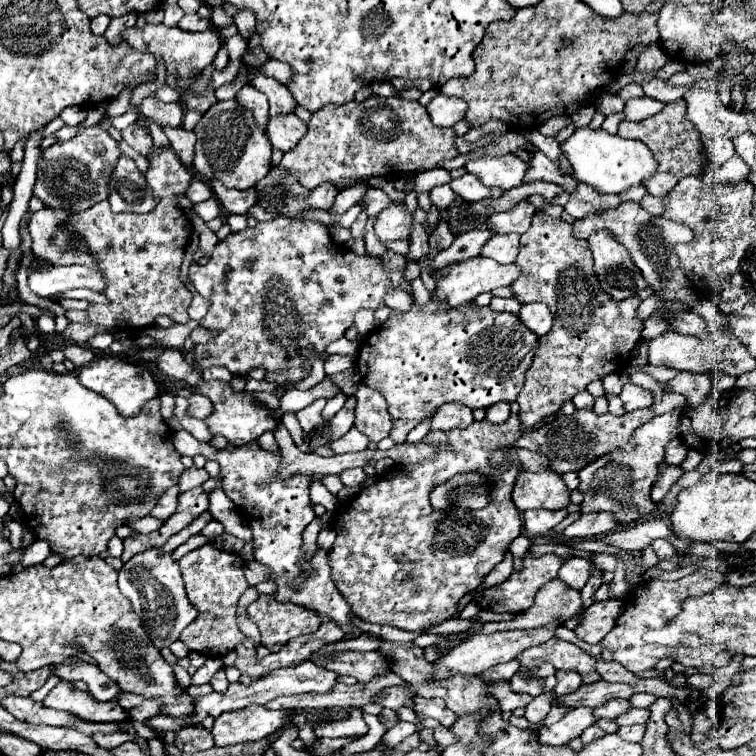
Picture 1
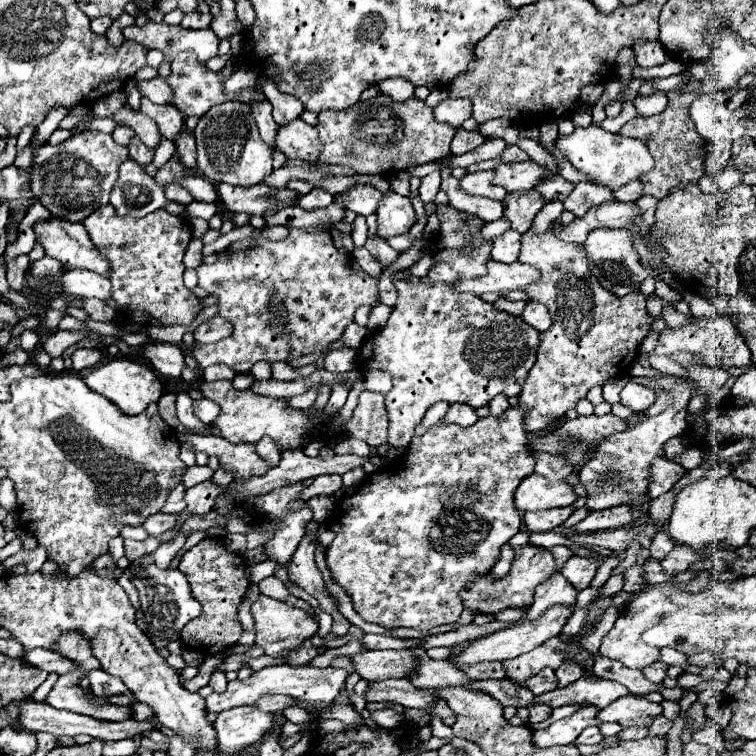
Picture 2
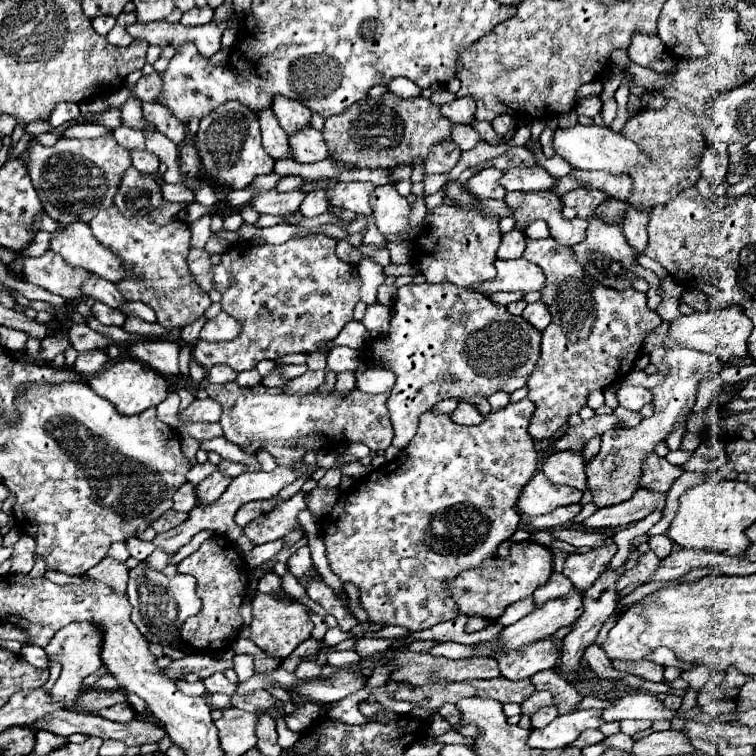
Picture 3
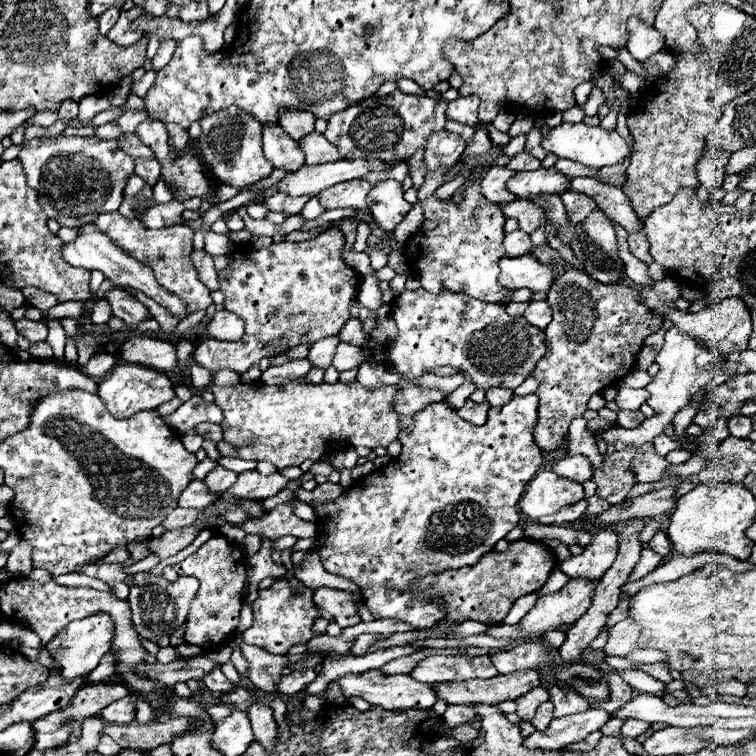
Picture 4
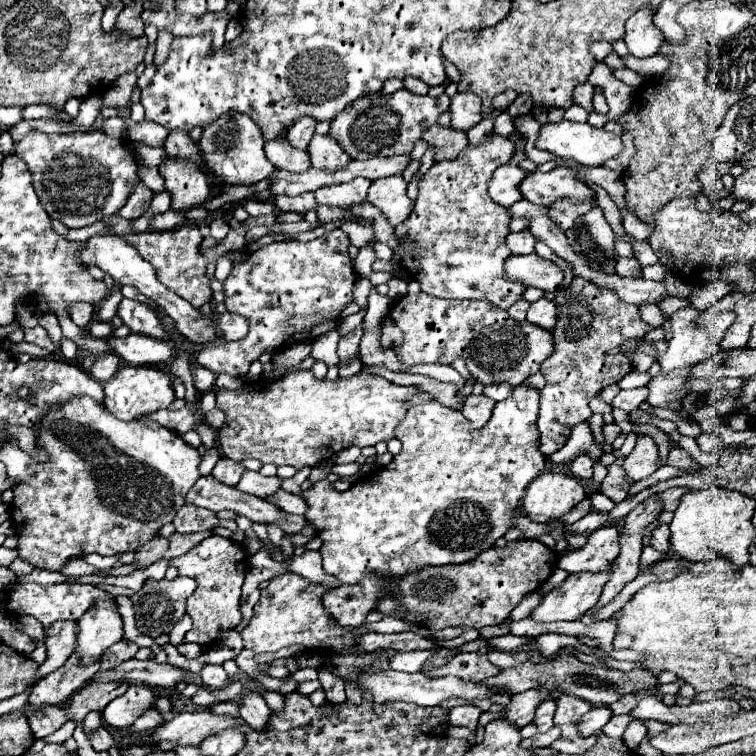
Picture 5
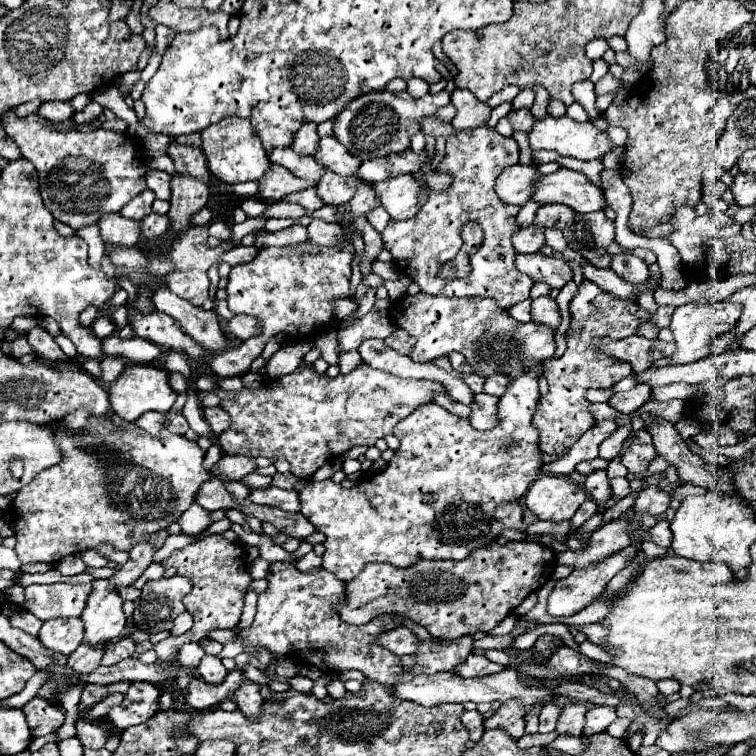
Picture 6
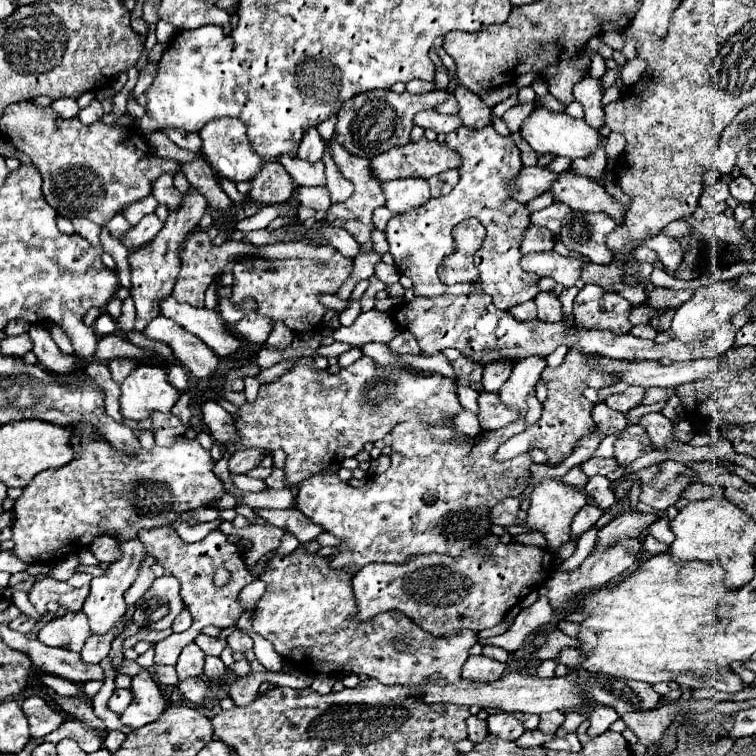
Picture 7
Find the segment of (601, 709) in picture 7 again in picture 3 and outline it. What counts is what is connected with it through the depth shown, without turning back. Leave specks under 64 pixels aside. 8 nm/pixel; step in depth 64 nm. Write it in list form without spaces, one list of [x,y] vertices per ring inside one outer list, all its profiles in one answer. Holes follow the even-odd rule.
[[[578,710],[554,718],[548,726],[532,730],[528,746],[532,748],[564,748],[572,744],[586,728],[600,728],[602,710]]]

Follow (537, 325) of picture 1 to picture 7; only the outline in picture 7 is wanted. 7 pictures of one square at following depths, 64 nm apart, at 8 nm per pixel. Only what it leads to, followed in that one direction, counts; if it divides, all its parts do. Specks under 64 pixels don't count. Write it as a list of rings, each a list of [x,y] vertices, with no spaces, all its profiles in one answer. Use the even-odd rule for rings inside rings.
[[[540,292],[534,302],[538,308],[538,320],[542,322],[560,322],[562,320],[562,306],[552,292]]]

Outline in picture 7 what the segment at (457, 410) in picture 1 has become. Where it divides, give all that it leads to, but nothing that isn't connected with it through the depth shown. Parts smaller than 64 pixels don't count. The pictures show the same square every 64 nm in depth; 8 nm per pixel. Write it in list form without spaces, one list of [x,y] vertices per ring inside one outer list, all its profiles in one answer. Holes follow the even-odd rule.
[[[480,392],[478,396],[478,406],[480,406],[480,412],[478,412],[478,422],[480,422],[480,428],[482,430],[496,430],[496,428],[502,428],[510,422],[516,420],[516,412],[514,410],[508,410],[498,394],[488,394],[488,392]]]

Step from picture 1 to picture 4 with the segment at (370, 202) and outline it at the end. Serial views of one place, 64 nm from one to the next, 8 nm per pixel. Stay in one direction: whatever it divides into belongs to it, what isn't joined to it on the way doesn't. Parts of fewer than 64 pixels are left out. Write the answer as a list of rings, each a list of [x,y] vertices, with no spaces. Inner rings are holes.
[[[356,178],[348,180],[344,184],[336,184],[324,192],[320,192],[320,204],[330,210],[330,208],[356,208],[356,210],[366,210],[366,196],[370,192],[370,182]]]

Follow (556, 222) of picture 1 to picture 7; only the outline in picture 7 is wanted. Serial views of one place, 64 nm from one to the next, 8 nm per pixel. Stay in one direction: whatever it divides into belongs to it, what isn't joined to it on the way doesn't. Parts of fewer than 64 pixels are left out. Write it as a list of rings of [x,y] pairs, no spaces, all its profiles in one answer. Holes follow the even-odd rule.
[[[586,284],[574,300],[574,328],[578,330],[610,330],[612,334],[630,334],[628,320],[632,306],[620,294],[606,292],[596,284]],[[570,348],[568,354],[564,356],[564,362],[556,368],[546,366],[542,372],[542,380],[548,386],[548,398],[542,404],[542,416],[534,426],[528,426],[528,430],[524,434],[516,434],[512,436],[506,444],[500,446],[500,450],[496,452],[496,460],[508,460],[518,456],[518,452],[526,452],[530,446],[540,448],[546,452],[548,456],[548,464],[558,464],[560,460],[564,460],[568,454],[572,454],[574,444],[588,432],[592,432],[596,428],[590,412],[594,408],[592,402],[588,402],[582,392],[586,386],[590,388],[604,388],[604,386],[612,386],[620,380],[622,376],[612,376],[610,372],[600,372],[600,368],[592,368],[588,364],[588,354],[582,354],[576,348]]]

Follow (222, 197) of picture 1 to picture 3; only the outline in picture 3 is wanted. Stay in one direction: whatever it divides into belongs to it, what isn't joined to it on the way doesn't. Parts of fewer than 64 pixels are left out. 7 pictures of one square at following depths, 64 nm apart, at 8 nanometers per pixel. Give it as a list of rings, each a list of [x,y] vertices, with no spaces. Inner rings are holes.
[[[260,190],[256,192],[248,206],[252,206],[258,214],[272,214],[272,216],[286,216],[296,212],[304,200],[304,192],[278,192],[278,190]]]

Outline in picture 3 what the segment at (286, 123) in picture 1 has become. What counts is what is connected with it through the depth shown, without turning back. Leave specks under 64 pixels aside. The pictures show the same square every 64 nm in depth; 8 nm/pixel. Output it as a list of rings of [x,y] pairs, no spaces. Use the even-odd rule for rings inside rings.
[[[300,128],[300,132],[288,136],[290,144],[290,158],[304,164],[304,162],[318,162],[328,158],[328,148],[322,138],[322,132],[314,128]]]

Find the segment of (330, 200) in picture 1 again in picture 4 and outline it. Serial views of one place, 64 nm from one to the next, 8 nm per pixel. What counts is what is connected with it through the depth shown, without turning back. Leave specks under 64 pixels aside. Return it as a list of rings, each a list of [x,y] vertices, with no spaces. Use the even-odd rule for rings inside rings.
[[[310,196],[310,200],[306,202],[304,210],[302,210],[302,216],[306,220],[314,220],[316,216],[320,216],[320,212],[324,212],[324,206],[320,206],[320,200],[318,196]]]

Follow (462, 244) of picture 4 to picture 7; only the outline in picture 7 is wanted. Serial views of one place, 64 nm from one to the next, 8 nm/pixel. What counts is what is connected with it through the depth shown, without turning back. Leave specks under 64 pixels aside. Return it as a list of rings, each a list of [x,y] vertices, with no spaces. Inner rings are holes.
[[[460,126],[458,130],[450,132],[446,136],[446,146],[456,150],[460,154],[460,180],[458,184],[454,186],[454,190],[446,196],[438,196],[438,198],[430,198],[424,206],[412,210],[412,212],[406,212],[406,214],[400,214],[400,216],[394,216],[388,226],[386,226],[386,240],[390,244],[390,254],[394,256],[394,262],[398,266],[398,270],[408,276],[414,284],[414,292],[416,296],[444,296],[444,294],[470,294],[470,292],[484,292],[484,294],[490,294],[492,300],[494,300],[494,306],[500,308],[500,310],[510,310],[512,306],[518,306],[526,300],[532,300],[536,294],[538,294],[538,276],[536,274],[526,274],[522,268],[520,268],[520,236],[522,232],[528,228],[530,224],[530,216],[528,216],[528,210],[526,210],[526,204],[518,204],[516,200],[512,200],[506,192],[506,184],[512,176],[516,176],[516,172],[520,172],[522,168],[522,162],[520,162],[520,150],[518,146],[514,144],[514,140],[510,136],[500,136],[496,134],[496,130],[492,126],[484,126],[480,130],[472,130],[472,128],[464,128]],[[462,218],[478,218],[482,222],[482,226],[486,228],[486,238],[484,238],[484,244],[482,248],[476,252],[474,256],[474,264],[476,268],[480,270],[480,280],[476,282],[468,282],[468,284],[454,284],[454,286],[446,286],[440,282],[438,274],[436,274],[436,268],[442,264],[442,260],[454,252],[454,236],[452,236],[452,230],[458,222],[462,222]]]

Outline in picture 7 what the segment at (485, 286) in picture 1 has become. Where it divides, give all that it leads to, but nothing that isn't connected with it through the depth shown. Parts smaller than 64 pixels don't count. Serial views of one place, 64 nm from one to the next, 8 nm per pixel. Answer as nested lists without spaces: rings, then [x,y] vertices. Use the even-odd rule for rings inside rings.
[[[538,252],[538,254],[522,256],[520,266],[526,272],[538,274],[540,278],[552,278],[556,284],[574,286],[574,282],[578,280],[580,270],[582,270],[582,260],[564,258],[564,256],[552,254],[552,252]]]

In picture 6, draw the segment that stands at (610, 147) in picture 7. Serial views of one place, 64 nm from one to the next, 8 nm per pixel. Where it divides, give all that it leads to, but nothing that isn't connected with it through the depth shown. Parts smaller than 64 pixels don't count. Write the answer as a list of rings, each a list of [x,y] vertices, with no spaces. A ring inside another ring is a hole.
[[[608,126],[606,134],[610,136],[610,140],[616,144],[616,146],[624,146],[626,144],[626,138],[628,138],[628,132],[620,126]]]

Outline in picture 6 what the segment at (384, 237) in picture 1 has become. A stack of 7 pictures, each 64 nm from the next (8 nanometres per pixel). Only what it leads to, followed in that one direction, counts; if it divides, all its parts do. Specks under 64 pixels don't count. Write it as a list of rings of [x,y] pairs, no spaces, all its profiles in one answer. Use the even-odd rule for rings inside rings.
[[[396,176],[392,180],[372,184],[372,190],[392,220],[412,218],[426,192],[414,176]]]

